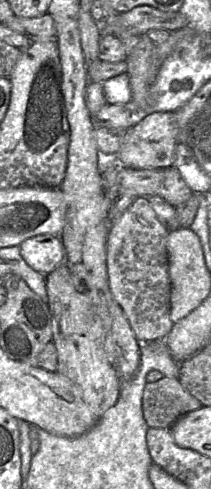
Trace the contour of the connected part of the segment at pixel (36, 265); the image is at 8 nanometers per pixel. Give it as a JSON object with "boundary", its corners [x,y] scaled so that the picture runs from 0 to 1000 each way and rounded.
{"boundary":[[[180,481],[118,491],[90,505],[114,534],[209,564],[256,554],[313,528],[294,489],[270,481]]]}

